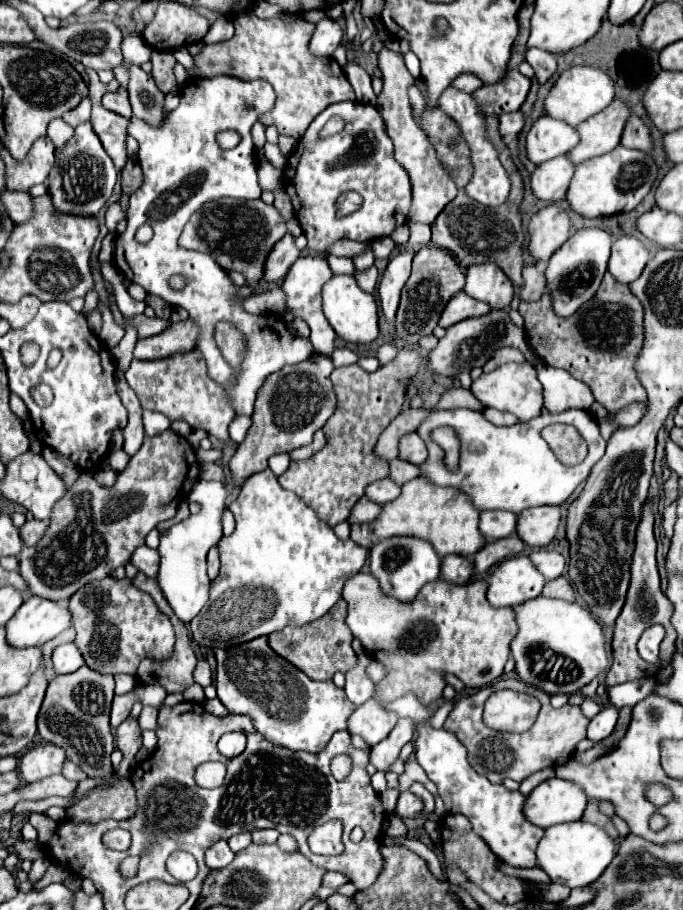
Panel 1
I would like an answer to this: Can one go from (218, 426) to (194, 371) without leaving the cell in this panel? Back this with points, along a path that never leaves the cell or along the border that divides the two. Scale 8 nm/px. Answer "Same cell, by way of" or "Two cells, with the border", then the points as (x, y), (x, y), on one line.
Same cell, by way of (189, 388)

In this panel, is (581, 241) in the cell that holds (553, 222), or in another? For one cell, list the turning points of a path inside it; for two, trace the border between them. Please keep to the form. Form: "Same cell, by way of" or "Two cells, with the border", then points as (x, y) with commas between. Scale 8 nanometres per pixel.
Two cells, with the border (545, 265), (548, 263), (548, 260), (564, 245), (564, 242), (567, 242), (568, 238), (571, 238), (571, 233), (575, 229)

